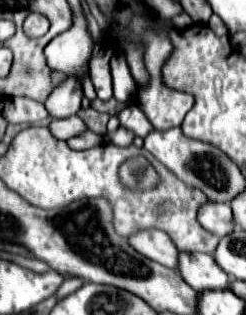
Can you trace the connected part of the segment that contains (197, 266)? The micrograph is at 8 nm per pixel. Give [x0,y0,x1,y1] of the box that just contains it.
[177,253,229,291]

